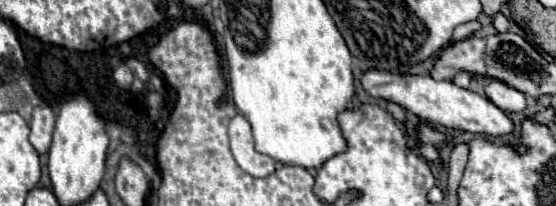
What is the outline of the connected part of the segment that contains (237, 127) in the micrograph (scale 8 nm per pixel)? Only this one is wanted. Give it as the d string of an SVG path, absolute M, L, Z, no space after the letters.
M236 114L230 120L228 126L228 138L230 138L230 150L238 162L238 166L256 178L266 178L276 170L276 162L272 158L266 158L266 154L258 154L254 150L252 142L252 130L244 116Z

